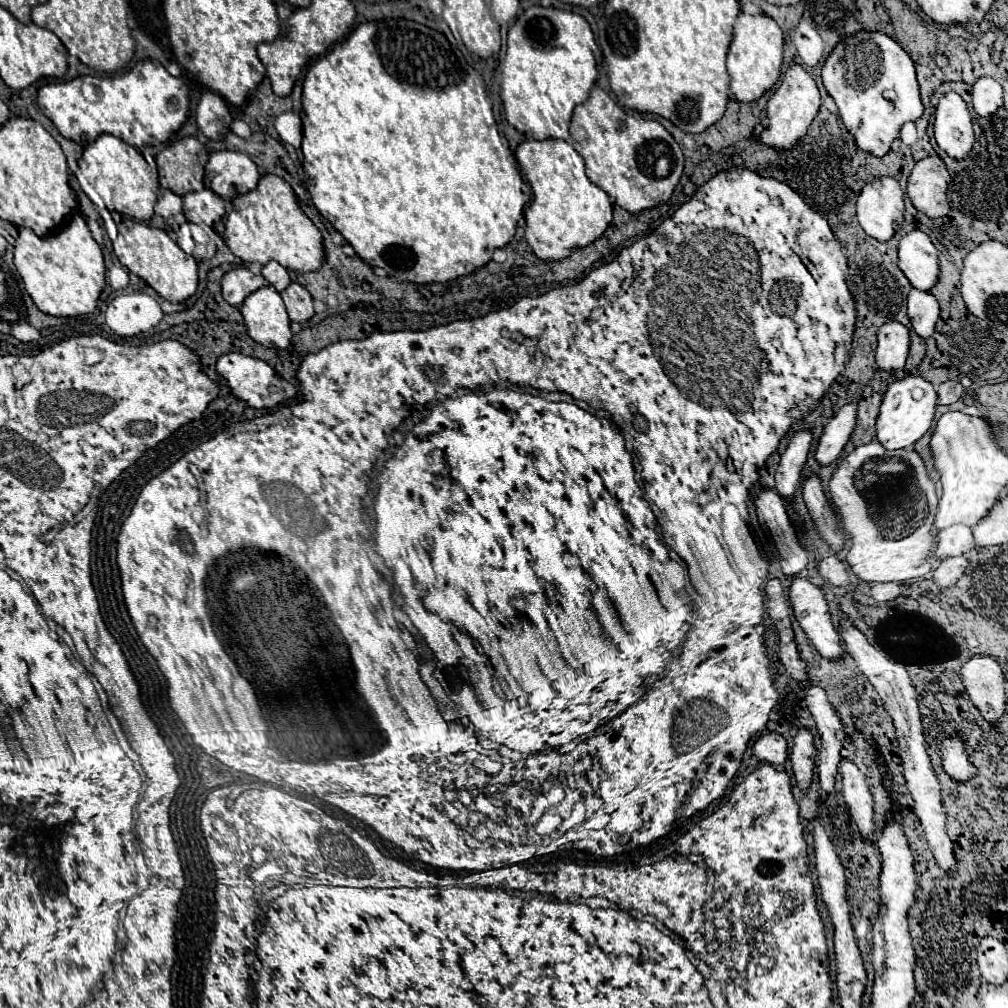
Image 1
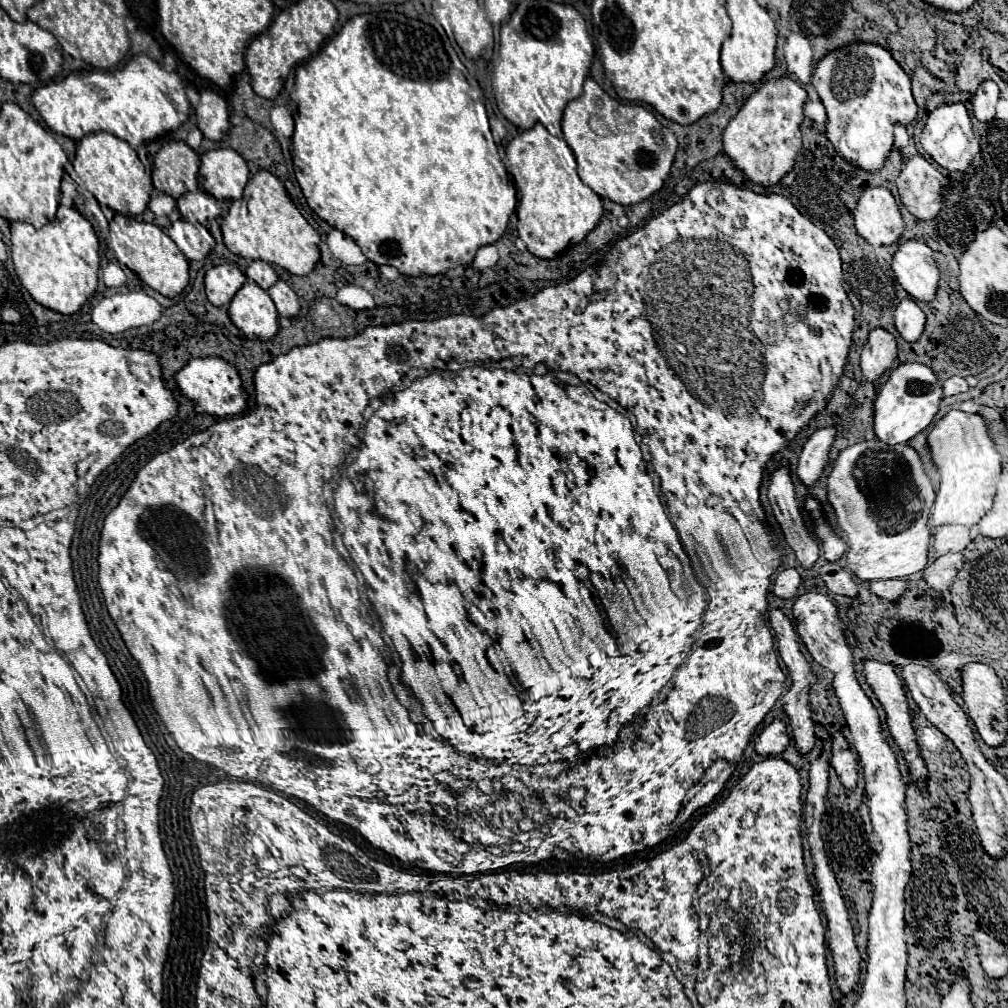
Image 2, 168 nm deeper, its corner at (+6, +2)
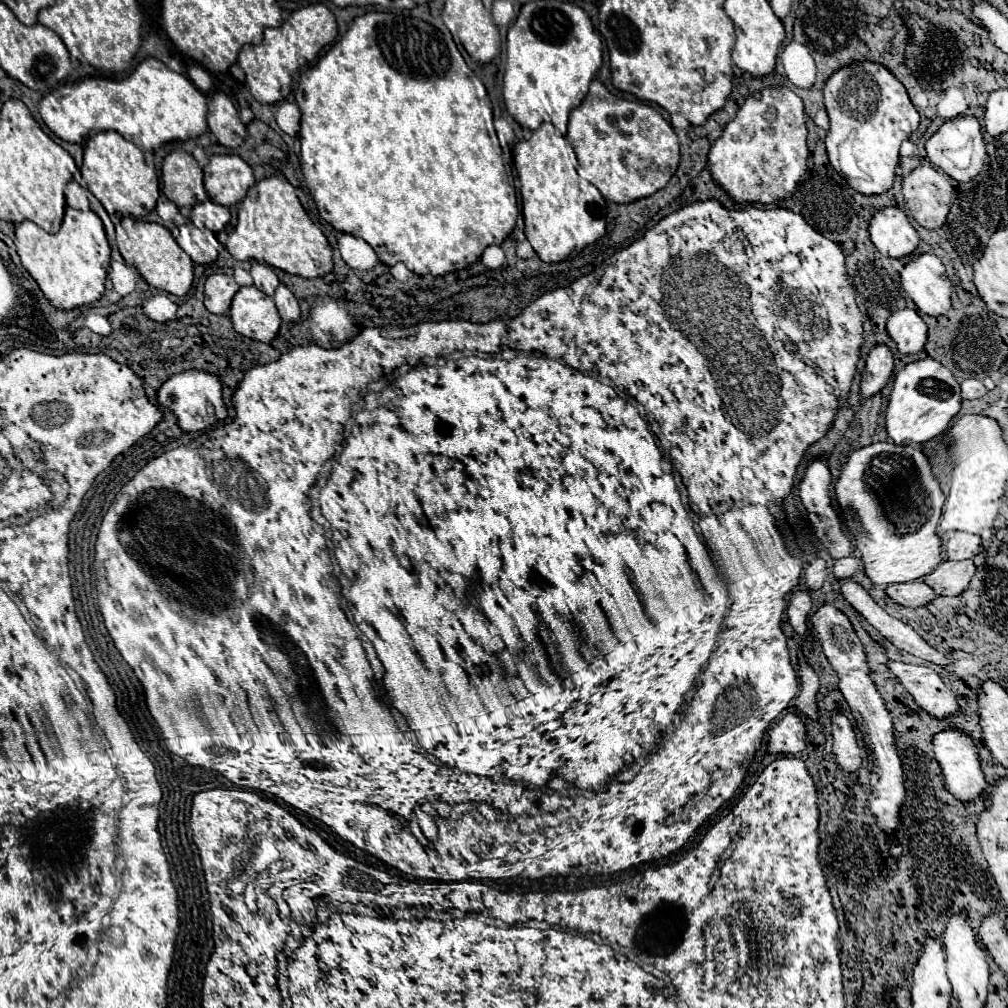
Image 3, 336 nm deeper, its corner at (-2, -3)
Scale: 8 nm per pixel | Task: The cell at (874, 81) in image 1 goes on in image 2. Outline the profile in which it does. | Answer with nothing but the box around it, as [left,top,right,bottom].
[811,42,917,170]

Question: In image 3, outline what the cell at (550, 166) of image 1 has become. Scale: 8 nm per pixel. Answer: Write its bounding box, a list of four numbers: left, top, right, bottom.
[513,123,607,263]

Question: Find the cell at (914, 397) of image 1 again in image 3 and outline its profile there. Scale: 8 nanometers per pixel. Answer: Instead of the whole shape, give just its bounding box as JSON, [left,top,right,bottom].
[887,357,961,445]

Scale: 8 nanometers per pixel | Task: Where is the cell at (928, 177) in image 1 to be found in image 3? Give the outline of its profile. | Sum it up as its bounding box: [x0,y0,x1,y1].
[903,167,953,229]

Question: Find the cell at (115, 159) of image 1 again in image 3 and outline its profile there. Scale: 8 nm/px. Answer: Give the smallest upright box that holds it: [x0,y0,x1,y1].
[81,131,160,225]

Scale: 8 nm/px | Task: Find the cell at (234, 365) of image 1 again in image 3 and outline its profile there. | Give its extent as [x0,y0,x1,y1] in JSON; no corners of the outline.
[157,369,227,431]

